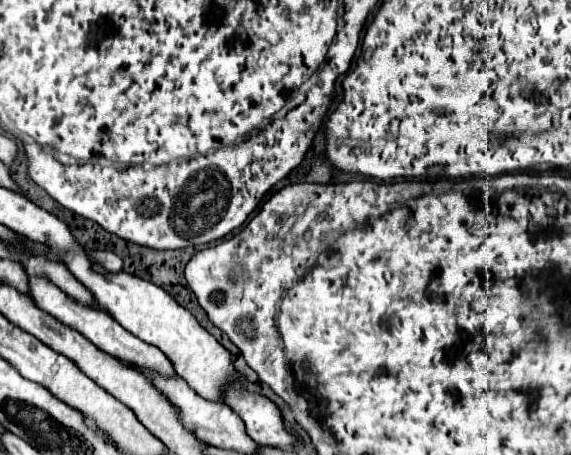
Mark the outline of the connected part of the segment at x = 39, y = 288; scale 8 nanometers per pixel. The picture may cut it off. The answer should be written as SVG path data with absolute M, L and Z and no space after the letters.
M30 277L30 289L32 289L36 305L42 311L50 313L52 317L62 321L64 325L70 325L72 329L78 329L98 349L102 349L102 351L106 351L110 355L116 355L122 361L130 361L130 363L136 363L140 367L148 367L148 369L160 371L162 375L168 375L168 377L174 375L174 365L170 363L170 359L158 347L154 347L150 343L144 343L138 337L134 337L130 331L122 329L122 325L118 325L118 321L114 321L108 313L96 311L96 309L90 309L90 307L82 307L82 305L70 301L70 297L66 297L62 291L58 291L56 285L50 285L50 281L46 281L44 277L36 277L36 279Z

